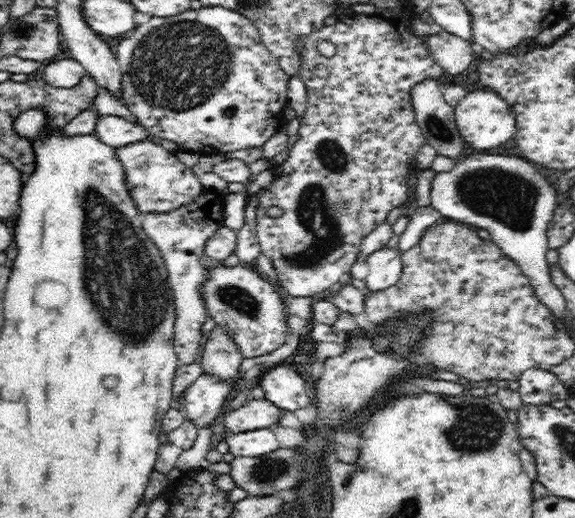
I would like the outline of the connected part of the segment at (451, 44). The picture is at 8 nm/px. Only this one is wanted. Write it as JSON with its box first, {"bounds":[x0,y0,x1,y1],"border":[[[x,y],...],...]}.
{"bounds":[424,30,474,73],"border":[[[445,30],[428,35],[424,42],[430,56],[443,68],[444,73],[463,73],[474,58],[474,52],[467,40]]]}

